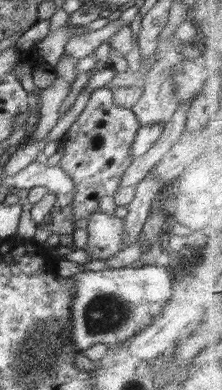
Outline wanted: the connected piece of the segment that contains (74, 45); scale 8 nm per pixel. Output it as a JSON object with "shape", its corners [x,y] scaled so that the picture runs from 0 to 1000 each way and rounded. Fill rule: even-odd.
{"shape":[[[505,51],[468,69],[428,79],[324,92],[293,121],[293,136],[329,159],[410,141],[459,110],[491,110],[505,90],[523,90],[559,69],[550,51]]]}

